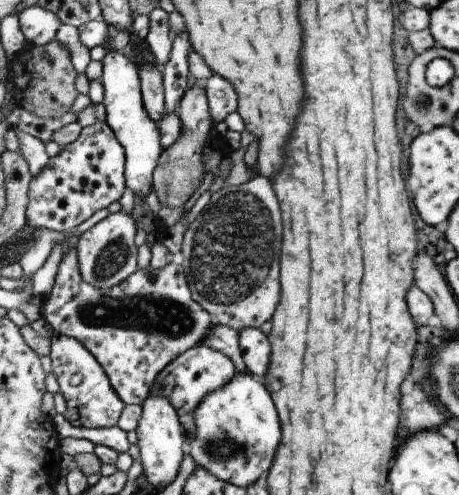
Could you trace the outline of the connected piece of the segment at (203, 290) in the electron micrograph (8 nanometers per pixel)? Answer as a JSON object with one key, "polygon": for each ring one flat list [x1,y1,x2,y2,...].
{"polygon":[[259,176,244,184,216,186,208,204,190,224,184,239,181,266,193,299,211,314,216,324,225,324,239,332,245,328,261,328,265,322,272,320,281,300,281,244,283,216,269,178]]}

